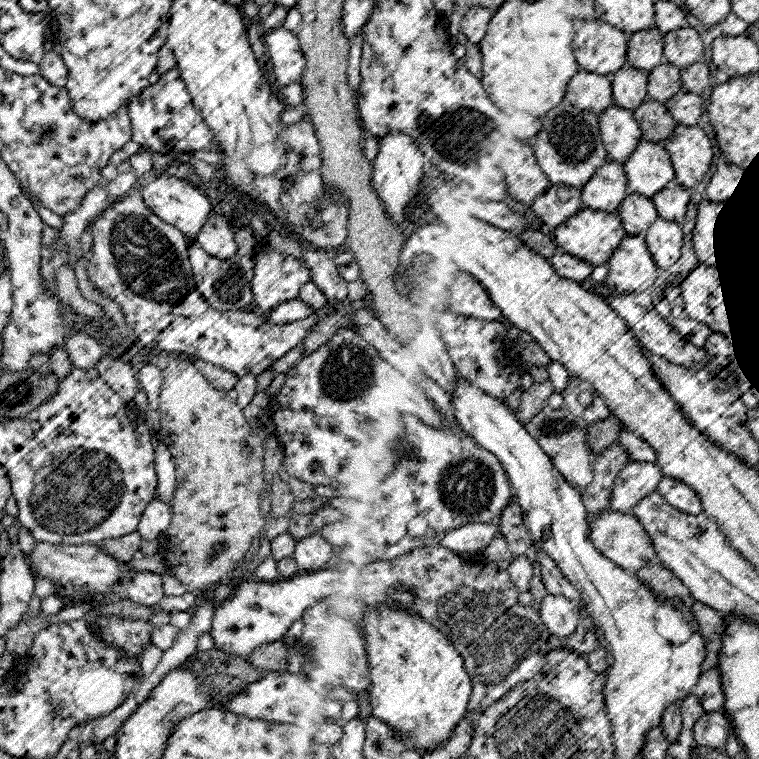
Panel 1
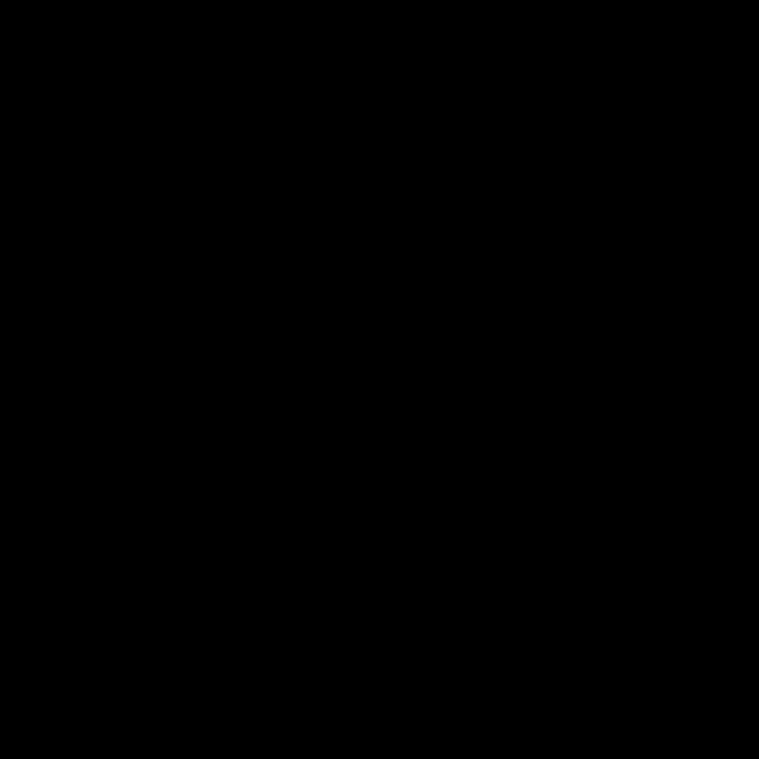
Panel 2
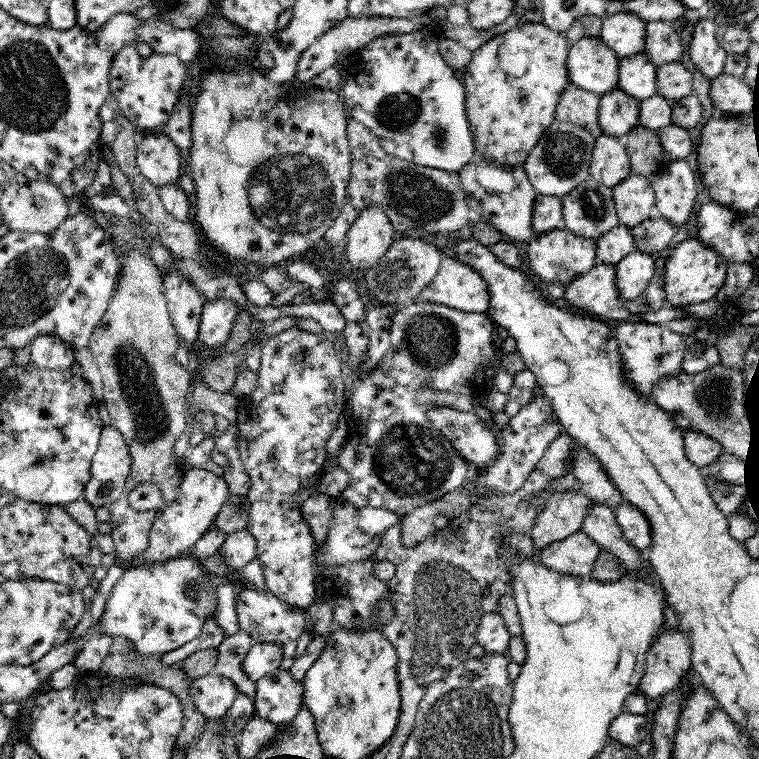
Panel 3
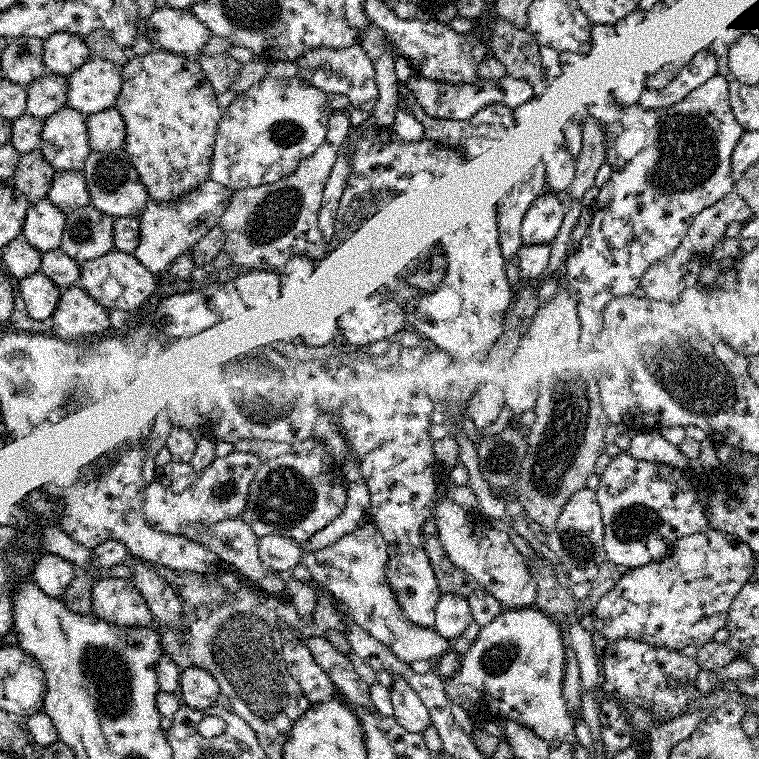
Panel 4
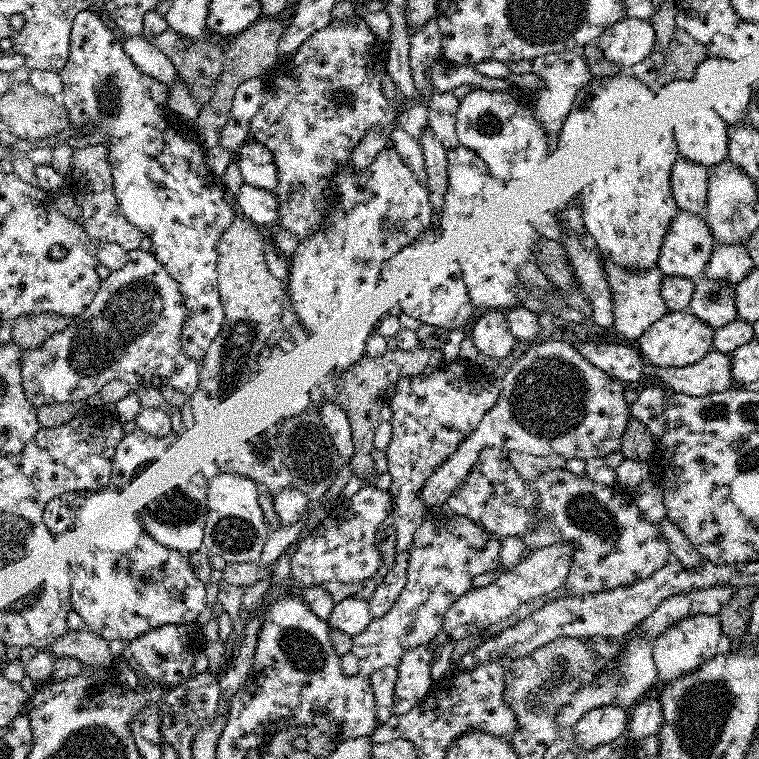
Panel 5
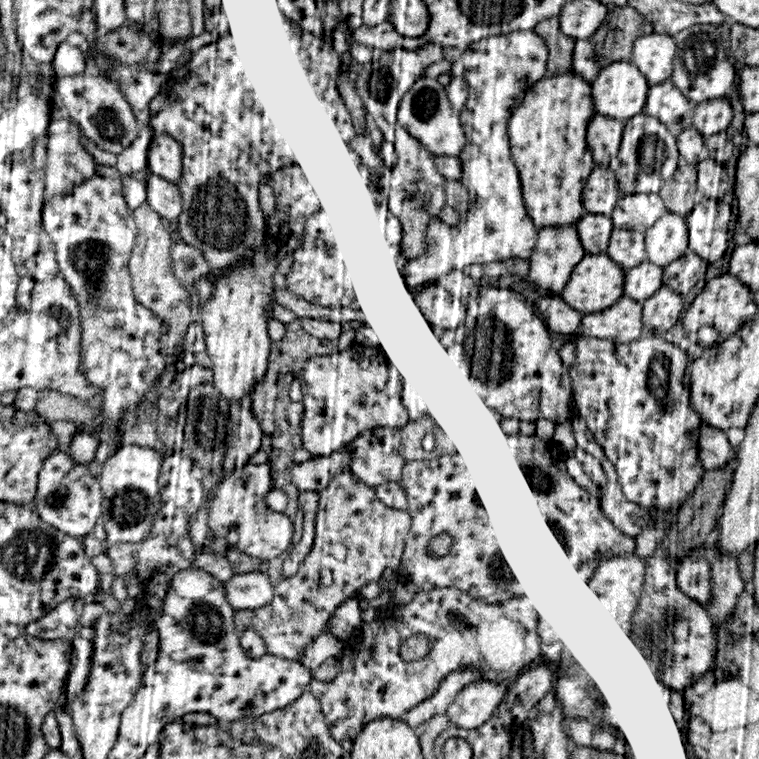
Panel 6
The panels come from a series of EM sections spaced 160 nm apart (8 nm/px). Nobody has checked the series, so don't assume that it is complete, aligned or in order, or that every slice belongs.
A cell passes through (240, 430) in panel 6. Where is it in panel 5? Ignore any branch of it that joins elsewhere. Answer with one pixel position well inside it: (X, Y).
(333, 418)

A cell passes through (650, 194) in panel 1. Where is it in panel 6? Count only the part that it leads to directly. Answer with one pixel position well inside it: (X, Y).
(667, 239)

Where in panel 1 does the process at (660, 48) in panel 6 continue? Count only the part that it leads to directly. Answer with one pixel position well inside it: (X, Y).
(622, 4)

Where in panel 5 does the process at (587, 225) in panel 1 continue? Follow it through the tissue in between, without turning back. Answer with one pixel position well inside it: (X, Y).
(677, 339)

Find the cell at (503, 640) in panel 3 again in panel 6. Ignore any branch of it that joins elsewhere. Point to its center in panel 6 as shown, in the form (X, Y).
(473, 704)

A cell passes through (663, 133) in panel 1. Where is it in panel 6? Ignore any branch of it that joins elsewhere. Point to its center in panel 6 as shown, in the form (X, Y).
(680, 194)

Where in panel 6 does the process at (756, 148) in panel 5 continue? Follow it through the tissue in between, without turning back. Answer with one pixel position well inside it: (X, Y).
(663, 103)

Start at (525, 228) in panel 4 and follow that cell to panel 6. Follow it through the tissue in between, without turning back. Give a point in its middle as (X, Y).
(163, 159)

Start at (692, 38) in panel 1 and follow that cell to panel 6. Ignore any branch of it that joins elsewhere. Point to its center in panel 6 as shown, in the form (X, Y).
(715, 115)

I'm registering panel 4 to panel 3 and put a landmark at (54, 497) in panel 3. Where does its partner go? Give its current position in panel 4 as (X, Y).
(637, 562)

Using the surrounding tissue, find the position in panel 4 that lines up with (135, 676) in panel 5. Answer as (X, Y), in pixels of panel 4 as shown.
(665, 685)

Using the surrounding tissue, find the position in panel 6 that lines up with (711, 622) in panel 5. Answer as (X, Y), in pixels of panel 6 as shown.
(638, 560)

